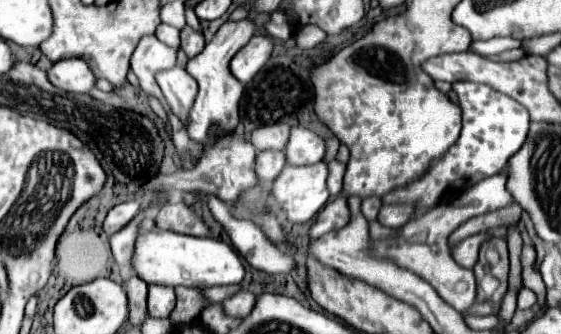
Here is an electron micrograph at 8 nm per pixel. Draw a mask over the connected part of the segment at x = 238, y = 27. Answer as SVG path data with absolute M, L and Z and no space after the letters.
M226 21L214 35L214 39L210 43L206 43L204 51L190 59L186 69L188 73L198 81L200 91L198 97L190 109L190 121L188 121L188 135L194 141L200 141L202 145L210 143L208 137L208 129L212 123L218 123L222 127L222 131L234 131L238 125L238 105L244 93L244 85L238 83L232 75L230 75L230 59L238 53L240 47L244 47L252 35L258 31L258 27L250 21Z

